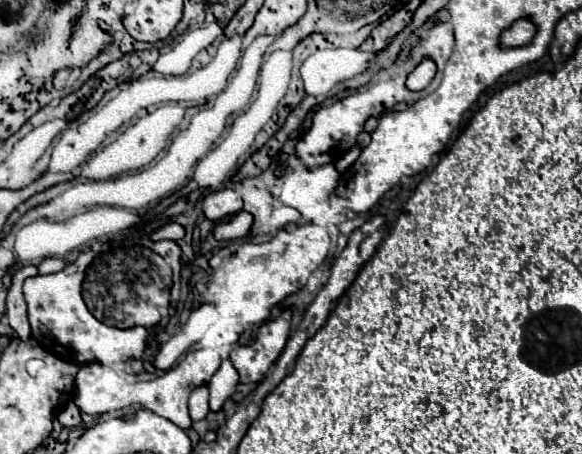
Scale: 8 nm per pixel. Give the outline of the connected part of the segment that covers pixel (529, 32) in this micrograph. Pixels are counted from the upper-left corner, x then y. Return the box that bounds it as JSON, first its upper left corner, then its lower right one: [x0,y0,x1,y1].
[502,18,536,48]

